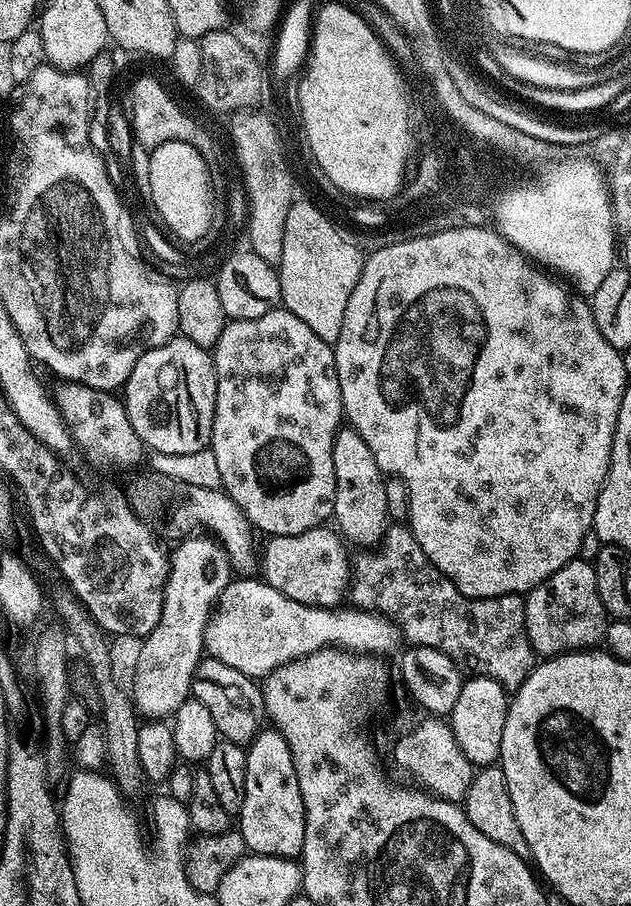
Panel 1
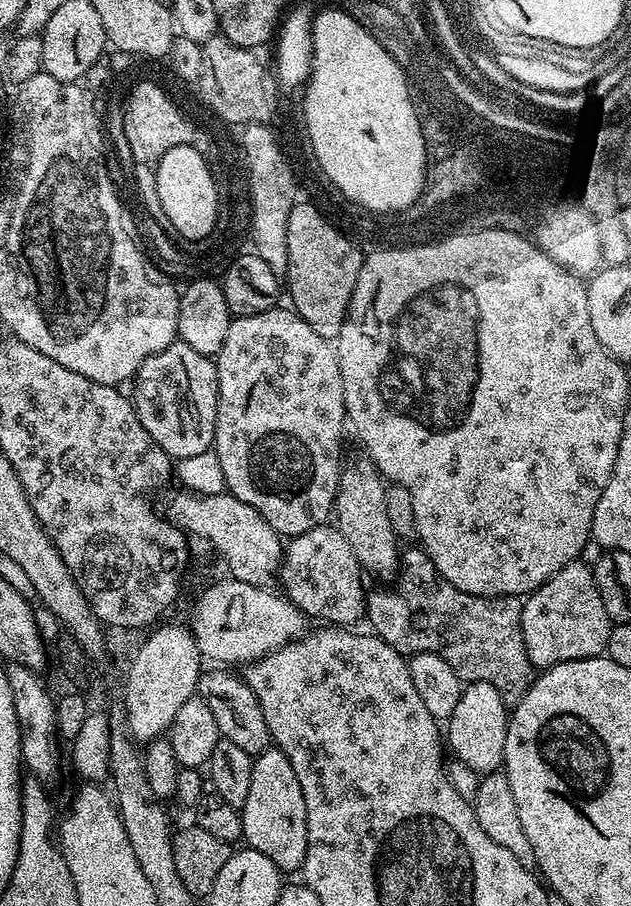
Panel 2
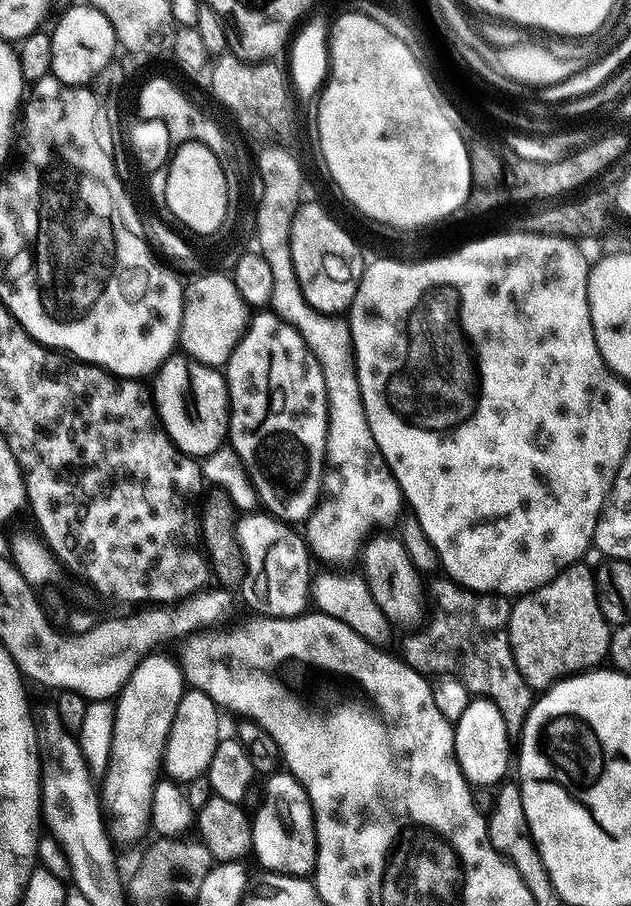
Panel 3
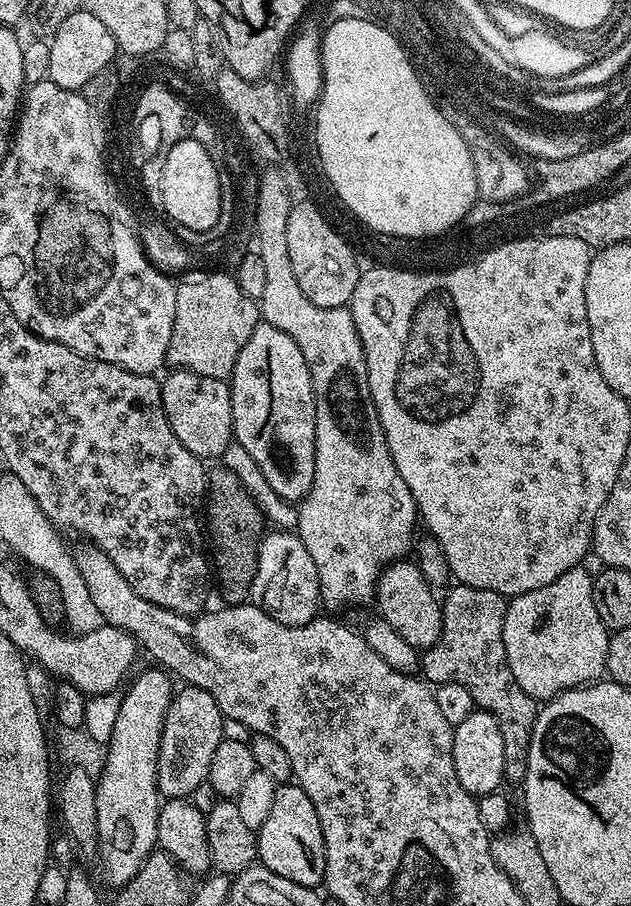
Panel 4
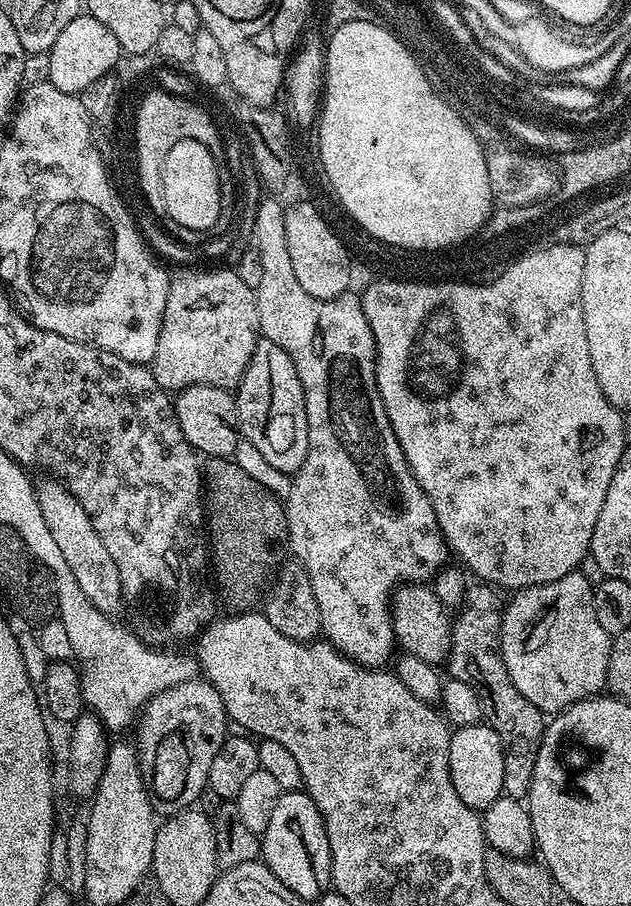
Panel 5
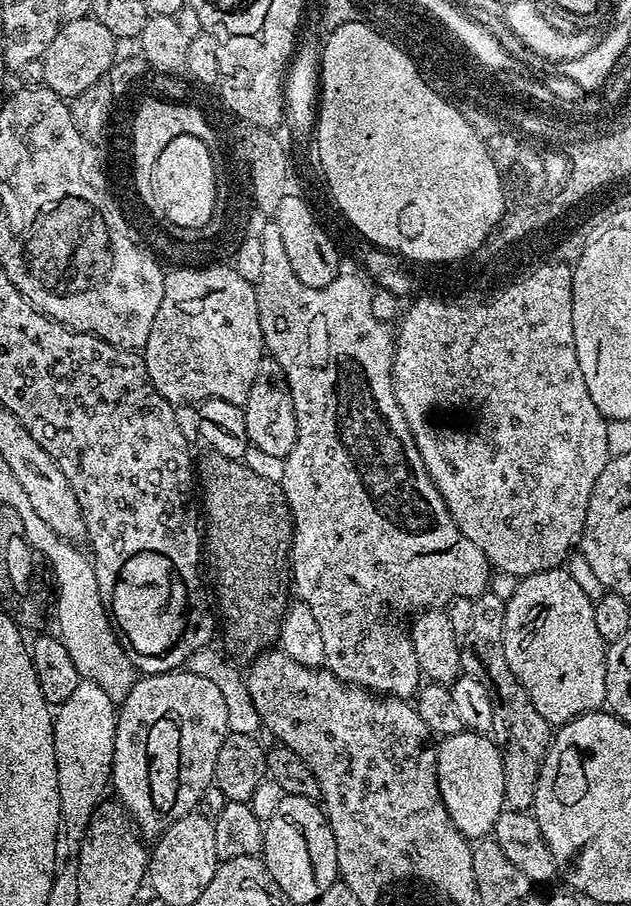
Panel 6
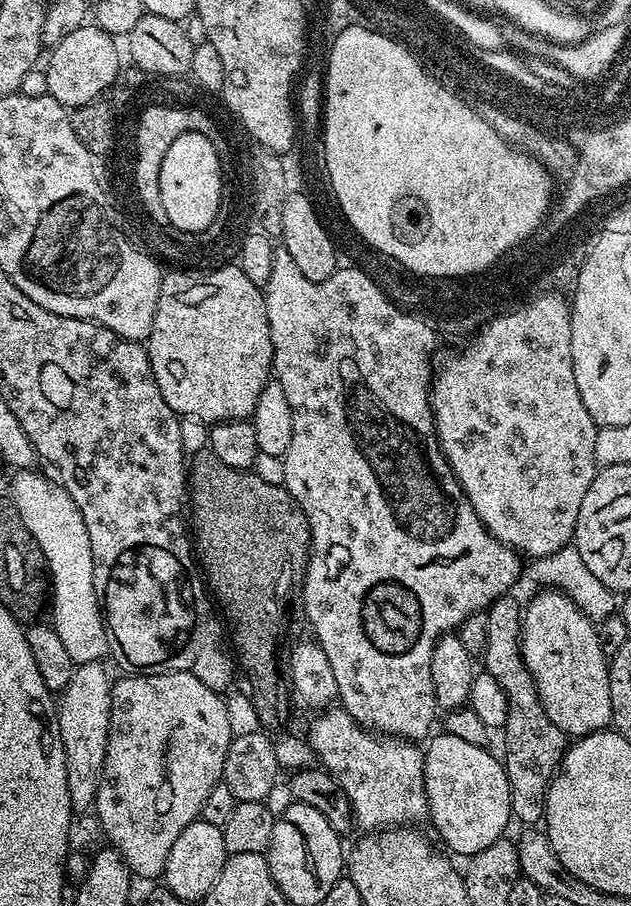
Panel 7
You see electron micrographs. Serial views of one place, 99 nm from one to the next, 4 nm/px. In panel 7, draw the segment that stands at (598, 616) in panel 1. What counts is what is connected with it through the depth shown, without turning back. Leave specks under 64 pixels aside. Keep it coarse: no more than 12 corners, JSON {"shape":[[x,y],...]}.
{"shape":[[544,590],[523,609],[524,661],[569,737],[612,723],[597,625]]}

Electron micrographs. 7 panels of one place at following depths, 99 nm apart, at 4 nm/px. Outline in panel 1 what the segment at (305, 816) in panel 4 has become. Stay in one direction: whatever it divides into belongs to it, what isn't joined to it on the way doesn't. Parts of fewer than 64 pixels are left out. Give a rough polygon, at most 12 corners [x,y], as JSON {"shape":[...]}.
{"shape":[[286,738],[246,751],[238,831],[257,856],[299,857],[306,818]]}

